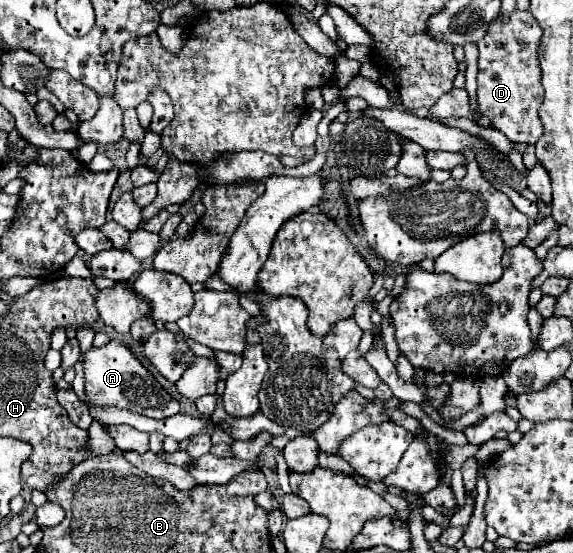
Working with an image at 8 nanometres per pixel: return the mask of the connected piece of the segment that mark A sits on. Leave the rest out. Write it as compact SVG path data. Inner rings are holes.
M109 340L105 346L91 346L83 354L85 366L85 396L93 406L125 408L147 418L169 418L179 412L179 404L163 390L163 386L151 376L151 372L131 354L119 340Z

